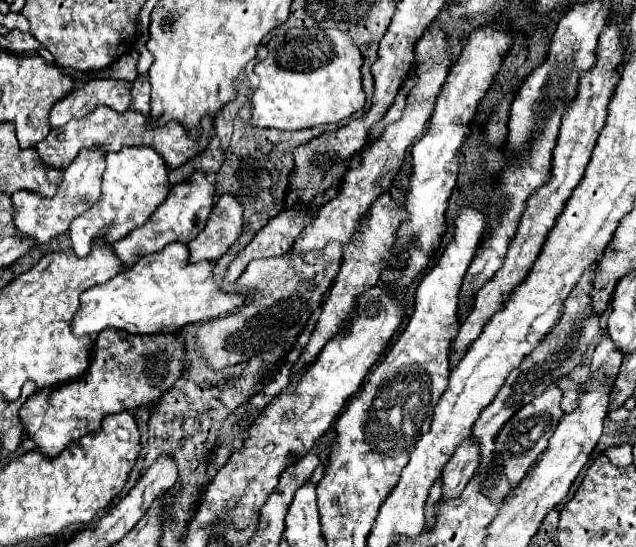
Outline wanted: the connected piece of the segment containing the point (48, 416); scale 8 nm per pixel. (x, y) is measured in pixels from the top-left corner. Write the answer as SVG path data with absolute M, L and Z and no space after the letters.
M105 329L97 335L93 359L85 375L53 387L47 399L39 399L39 393L35 393L21 407L19 417L37 449L47 457L57 457L69 443L97 431L105 415L155 405L157 397L161 397L165 389L171 389L181 377L183 357L185 343L177 337L177 333L135 337L121 329Z

